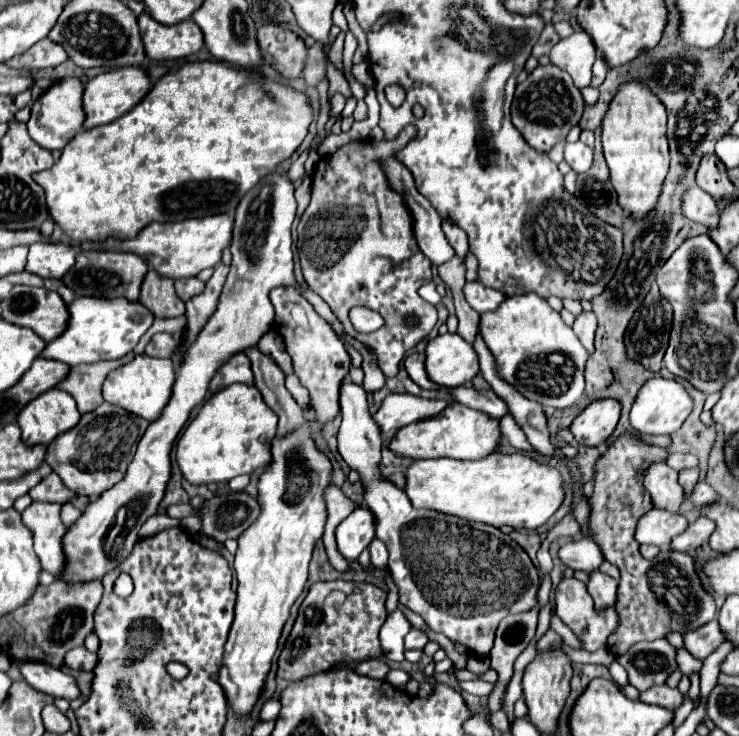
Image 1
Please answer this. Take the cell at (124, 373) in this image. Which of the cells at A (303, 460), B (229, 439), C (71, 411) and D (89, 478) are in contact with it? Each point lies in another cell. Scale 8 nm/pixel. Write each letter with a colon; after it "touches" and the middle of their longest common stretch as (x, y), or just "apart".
A: apart
B: apart
C: apart
D: touches (127, 411)

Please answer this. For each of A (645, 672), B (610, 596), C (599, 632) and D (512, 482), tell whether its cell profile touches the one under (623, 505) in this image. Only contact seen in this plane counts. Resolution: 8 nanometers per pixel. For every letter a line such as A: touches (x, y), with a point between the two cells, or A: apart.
A: touches (638, 642)
B: touches (616, 593)
C: touches (617, 627)
D: apart

